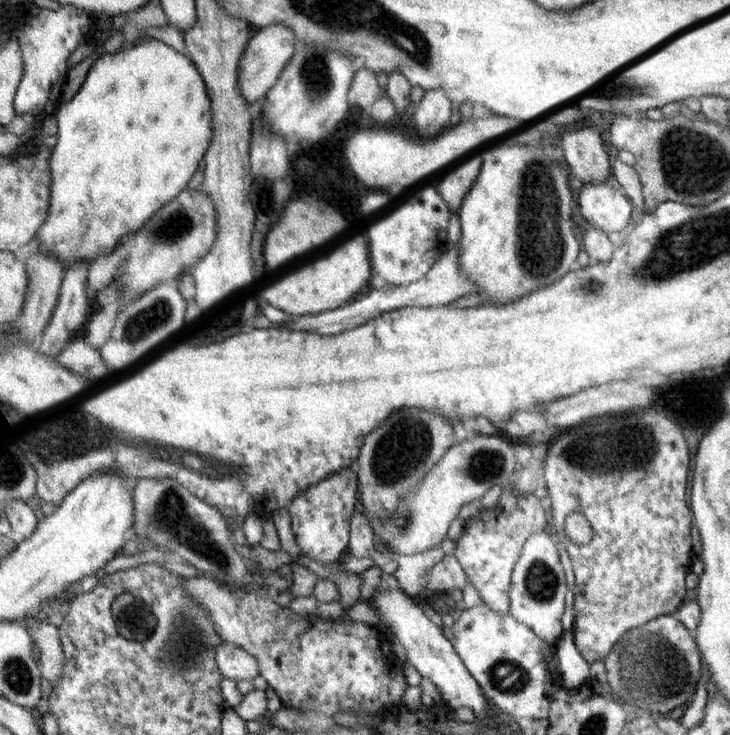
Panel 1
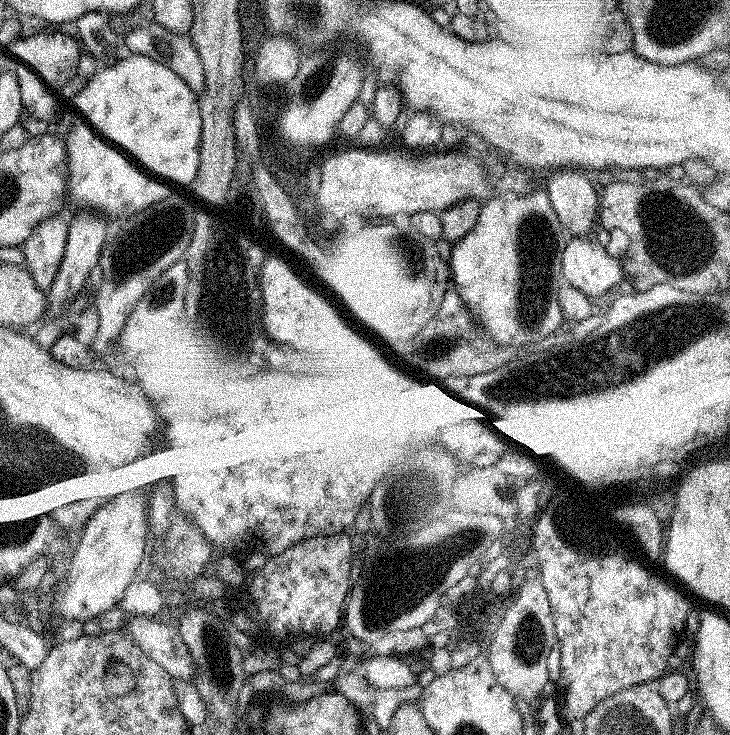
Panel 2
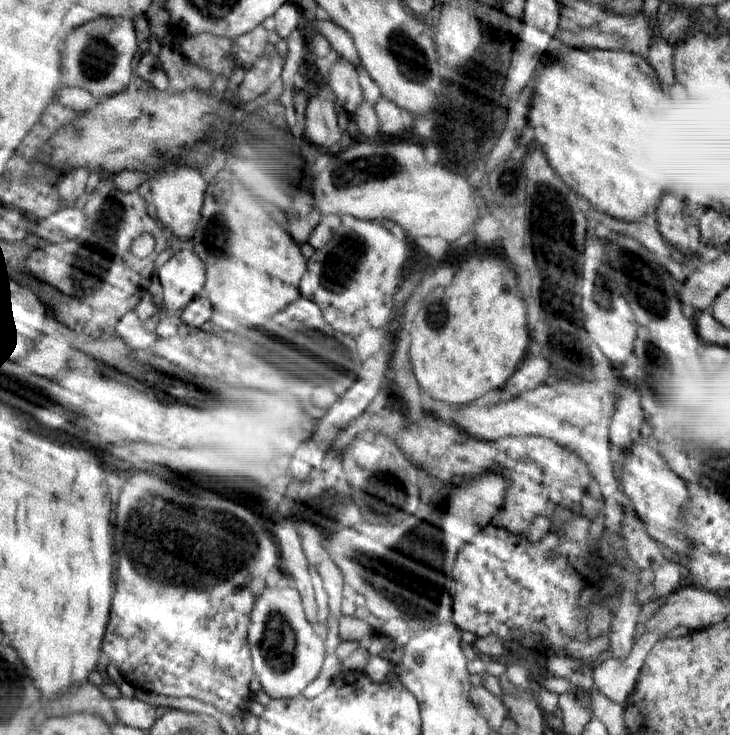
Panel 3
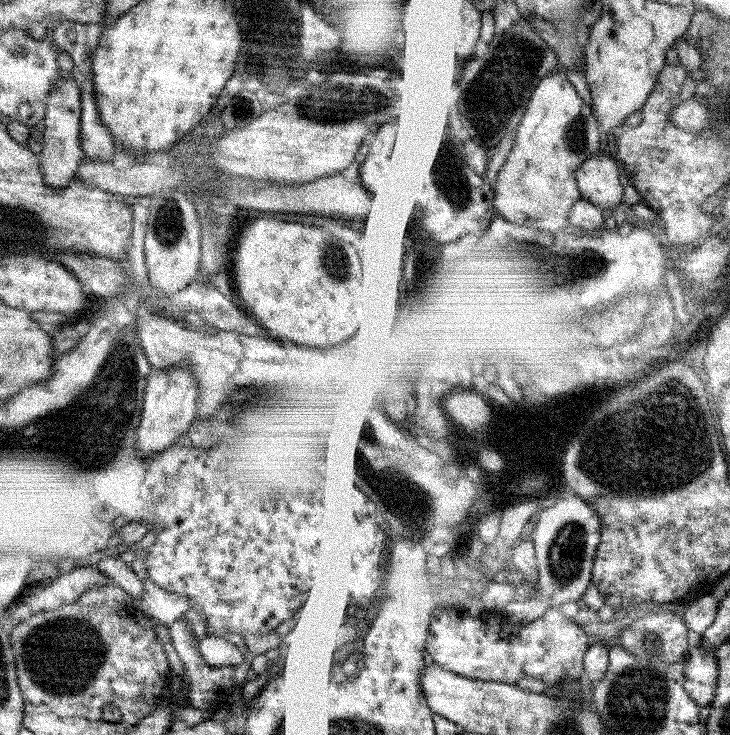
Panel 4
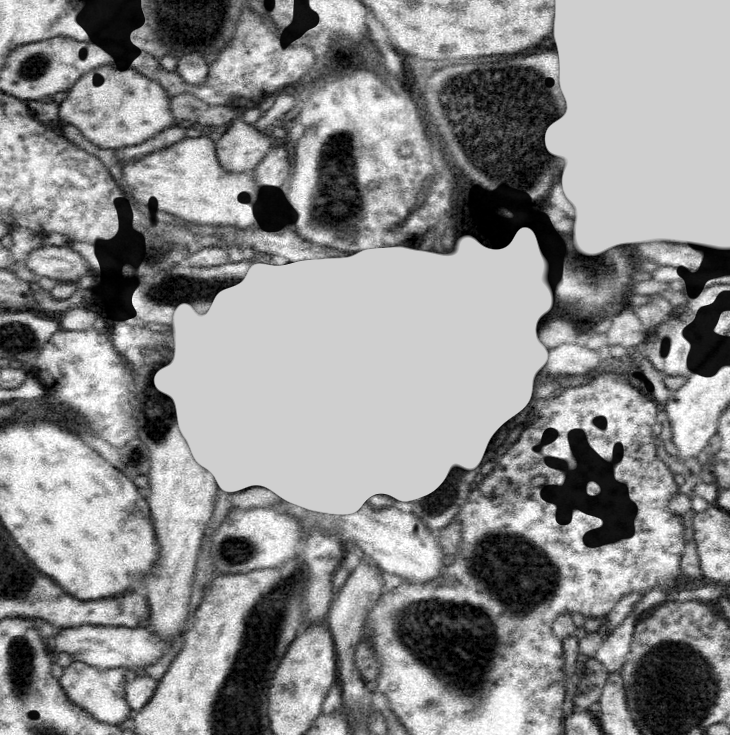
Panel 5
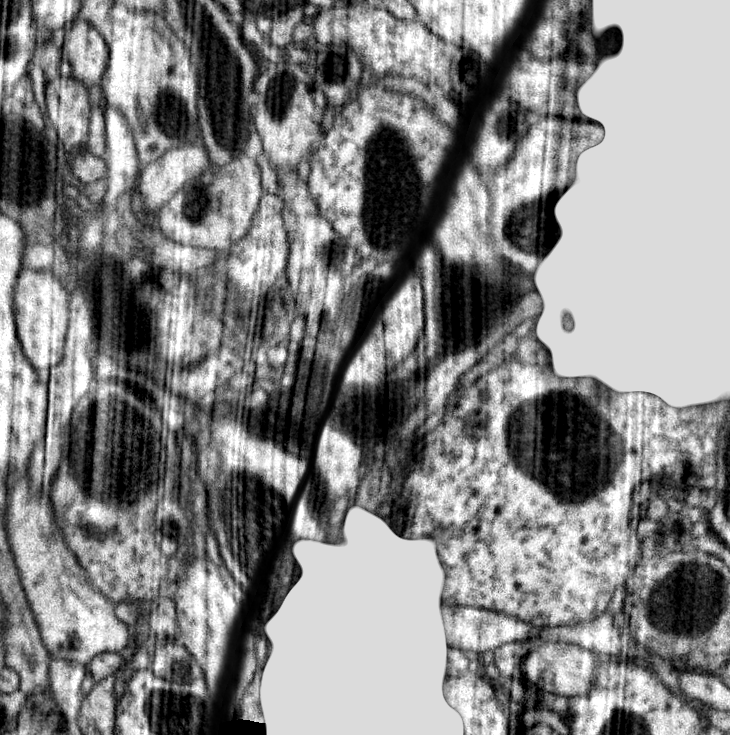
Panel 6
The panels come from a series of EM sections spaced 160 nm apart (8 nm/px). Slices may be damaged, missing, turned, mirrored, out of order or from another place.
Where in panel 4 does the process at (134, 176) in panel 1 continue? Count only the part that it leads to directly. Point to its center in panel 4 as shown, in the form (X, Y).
(161, 70)

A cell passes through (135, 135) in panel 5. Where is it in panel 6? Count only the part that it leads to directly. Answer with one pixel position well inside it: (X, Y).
(85, 50)

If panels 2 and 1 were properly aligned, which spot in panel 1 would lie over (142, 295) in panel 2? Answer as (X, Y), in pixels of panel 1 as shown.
(158, 297)

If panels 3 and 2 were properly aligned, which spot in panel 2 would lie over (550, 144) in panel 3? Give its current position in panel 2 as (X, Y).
(202, 146)

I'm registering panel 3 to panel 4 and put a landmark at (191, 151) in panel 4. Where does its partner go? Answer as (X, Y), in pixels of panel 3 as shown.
(563, 194)

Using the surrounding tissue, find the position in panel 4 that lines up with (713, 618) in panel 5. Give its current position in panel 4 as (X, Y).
(141, 684)

